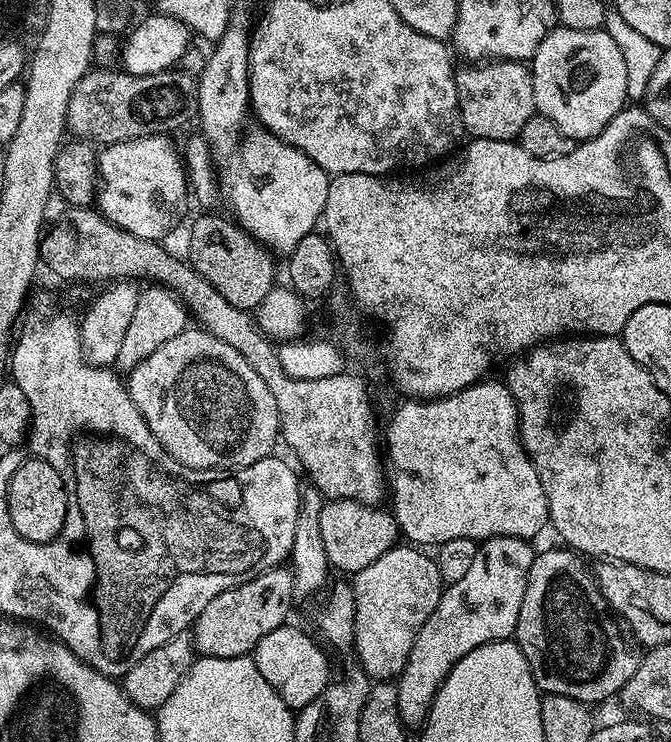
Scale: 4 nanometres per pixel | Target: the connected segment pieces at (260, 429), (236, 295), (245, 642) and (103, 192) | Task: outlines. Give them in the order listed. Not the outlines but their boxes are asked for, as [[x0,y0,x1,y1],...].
[[126,326,281,468],[187,216,277,312],[190,566,292,658],[95,135,190,241]]

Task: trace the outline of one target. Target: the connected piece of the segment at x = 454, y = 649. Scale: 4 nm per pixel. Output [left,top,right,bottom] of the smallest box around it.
[396,536,534,725]

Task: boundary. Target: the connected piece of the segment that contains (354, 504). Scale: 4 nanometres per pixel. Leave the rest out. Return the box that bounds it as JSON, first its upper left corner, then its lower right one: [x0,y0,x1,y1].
[319,500,401,574]

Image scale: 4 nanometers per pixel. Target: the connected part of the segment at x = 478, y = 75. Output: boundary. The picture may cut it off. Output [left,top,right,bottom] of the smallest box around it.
[455,60,537,141]

